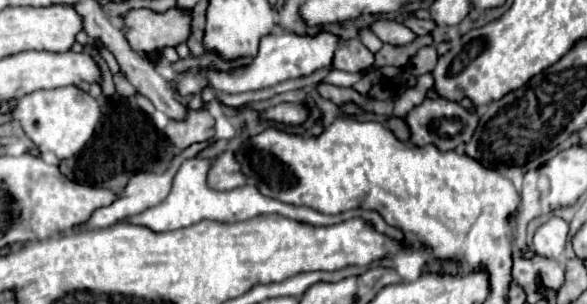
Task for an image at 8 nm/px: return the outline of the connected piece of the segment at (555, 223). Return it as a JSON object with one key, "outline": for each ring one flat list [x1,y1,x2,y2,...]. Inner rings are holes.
{"outline":[[550,217,544,225,538,227,534,233,532,247,538,255,548,257,548,259,558,259,560,253,564,251,568,237,568,223,560,217]]}

